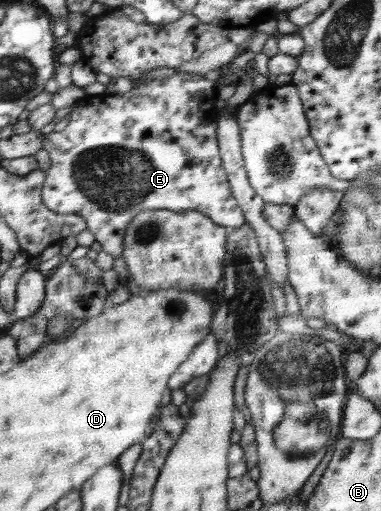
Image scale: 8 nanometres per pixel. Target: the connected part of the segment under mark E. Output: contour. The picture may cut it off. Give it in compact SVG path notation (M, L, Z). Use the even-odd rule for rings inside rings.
M158 68L144 73L138 80L140 80L140 84L134 84L133 88L123 96L110 96L110 94L106 94L106 91L102 95L84 95L76 101L74 110L69 113L69 123L66 128L47 135L45 147L51 153L53 164L45 183L44 203L56 213L78 214L79 217L82 217L87 222L87 229L93 233L95 241L100 243L102 250L113 258L120 256L123 252L123 238L127 226L136 216L146 210L164 209L180 212L193 210L207 214L212 222L232 230L247 224L246 215L231 191L227 172L223 168L222 153L218 153L218 145L216 145L216 119L218 119L216 99L218 99L218 95L216 95L217 83L214 83L214 79L208 81L206 75L203 74L182 73L174 68Z

